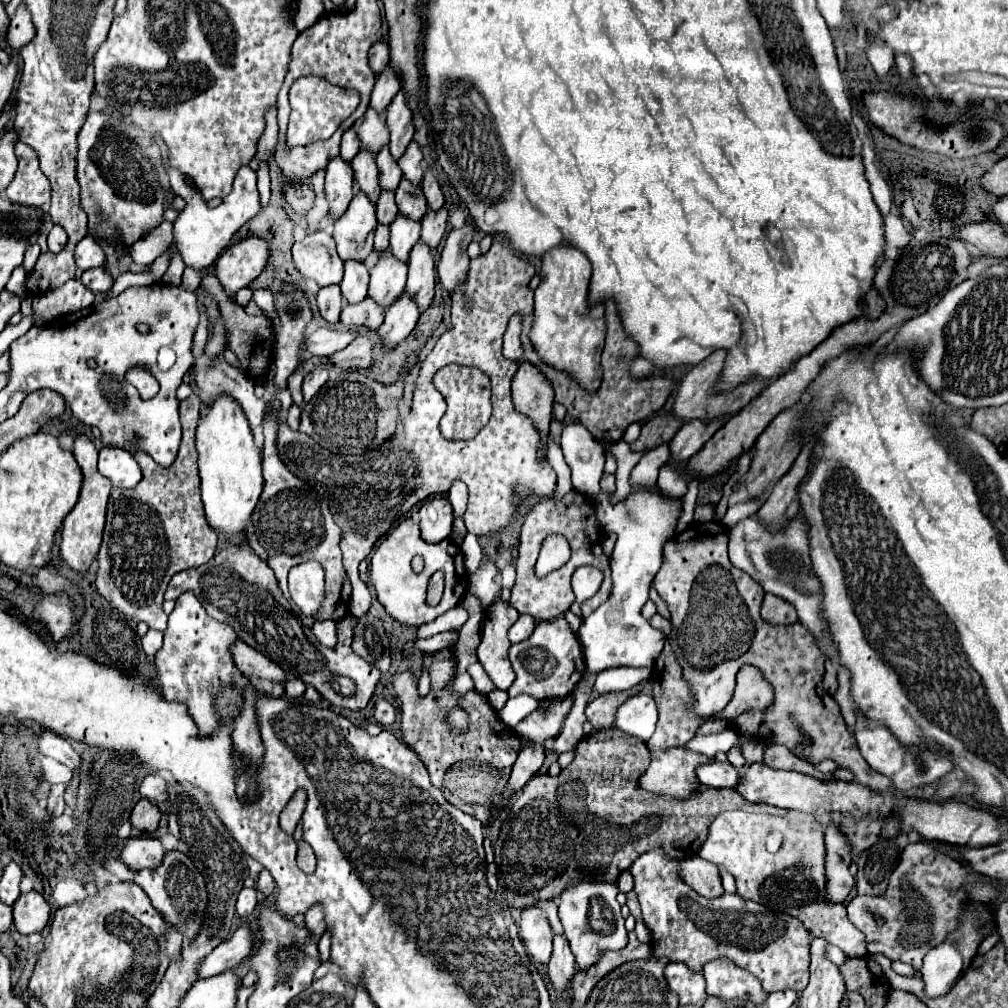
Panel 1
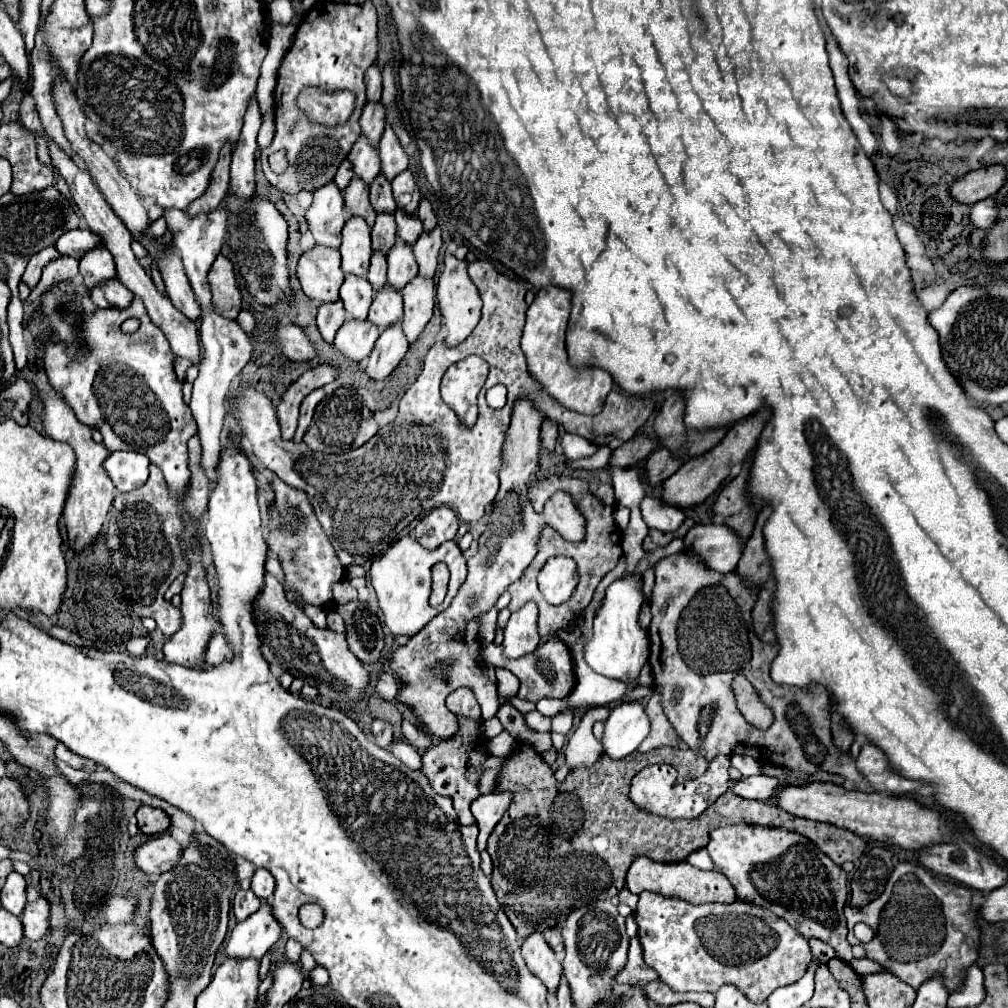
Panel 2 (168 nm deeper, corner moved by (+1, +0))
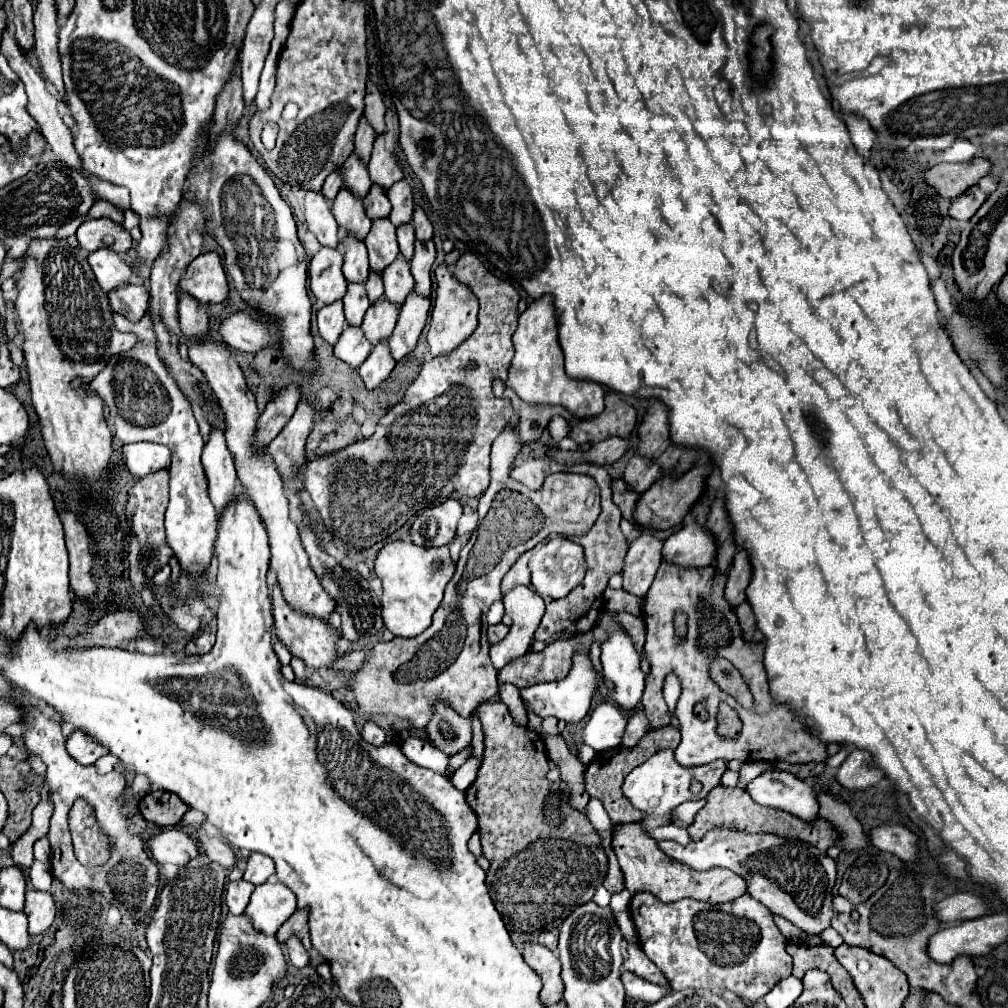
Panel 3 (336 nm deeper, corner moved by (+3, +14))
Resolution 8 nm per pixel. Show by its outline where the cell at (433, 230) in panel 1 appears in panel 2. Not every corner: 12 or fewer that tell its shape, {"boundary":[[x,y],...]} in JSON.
{"boundary":[[441,230],[423,232],[413,246],[419,276],[433,278]]}

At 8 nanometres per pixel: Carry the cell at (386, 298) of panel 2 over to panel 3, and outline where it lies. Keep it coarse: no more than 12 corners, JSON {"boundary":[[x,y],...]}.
{"boundary":[[383,298],[373,302],[361,324],[377,344],[395,328],[399,306]]}

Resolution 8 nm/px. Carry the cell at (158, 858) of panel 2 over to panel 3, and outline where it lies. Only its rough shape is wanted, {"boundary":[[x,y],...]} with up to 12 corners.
{"boundary":[[179,828],[149,838],[155,862],[187,864],[197,842]]}

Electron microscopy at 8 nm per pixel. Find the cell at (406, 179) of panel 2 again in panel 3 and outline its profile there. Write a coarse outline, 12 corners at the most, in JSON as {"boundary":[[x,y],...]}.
{"boundary":[[407,180],[395,182],[387,196],[389,220],[399,226],[413,216],[413,192]]}

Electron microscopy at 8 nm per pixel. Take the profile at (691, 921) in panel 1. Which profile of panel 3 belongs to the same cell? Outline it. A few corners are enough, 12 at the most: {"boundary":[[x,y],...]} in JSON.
{"boundary":[[749,892],[725,904],[631,898],[673,990],[755,1002],[793,970]]}

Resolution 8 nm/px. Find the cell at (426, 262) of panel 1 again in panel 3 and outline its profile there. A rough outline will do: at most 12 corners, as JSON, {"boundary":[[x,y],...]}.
{"boundary":[[405,298],[389,338],[395,360],[415,348],[427,322],[431,298]]}

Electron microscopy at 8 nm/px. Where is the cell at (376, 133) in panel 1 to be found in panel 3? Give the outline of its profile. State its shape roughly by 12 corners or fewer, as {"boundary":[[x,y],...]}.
{"boundary":[[355,152],[341,172],[359,198],[369,192],[367,164]]}

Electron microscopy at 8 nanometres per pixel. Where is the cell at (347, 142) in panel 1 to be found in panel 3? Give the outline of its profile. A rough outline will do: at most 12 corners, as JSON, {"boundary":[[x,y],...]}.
{"boundary":[[341,168],[327,176],[321,192],[333,200],[343,186]]}

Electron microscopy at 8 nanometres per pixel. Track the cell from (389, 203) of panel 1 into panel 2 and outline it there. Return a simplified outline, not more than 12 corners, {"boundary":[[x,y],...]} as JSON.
{"boundary":[[377,214],[371,228],[371,248],[389,254],[397,240],[391,214]]}

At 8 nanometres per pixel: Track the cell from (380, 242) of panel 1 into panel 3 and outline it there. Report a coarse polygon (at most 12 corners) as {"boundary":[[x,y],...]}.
{"boundary":[[369,270],[365,282],[367,296],[375,302],[383,296],[383,280]]}

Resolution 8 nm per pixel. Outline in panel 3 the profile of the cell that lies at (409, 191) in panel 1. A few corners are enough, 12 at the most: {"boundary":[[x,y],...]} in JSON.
{"boundary":[[411,222],[399,224],[399,252],[411,260],[415,228]]}

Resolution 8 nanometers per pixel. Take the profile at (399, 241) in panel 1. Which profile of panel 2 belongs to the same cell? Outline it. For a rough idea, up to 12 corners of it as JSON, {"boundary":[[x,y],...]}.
{"boundary":[[401,238],[391,248],[387,284],[399,292],[417,276],[413,250]]}

